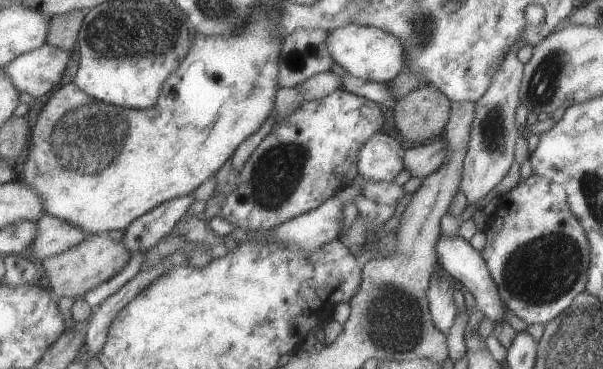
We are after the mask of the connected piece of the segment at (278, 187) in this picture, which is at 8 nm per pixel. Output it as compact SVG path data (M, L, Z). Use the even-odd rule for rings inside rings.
M341 88L323 98L306 102L297 112L275 126L275 130L260 142L242 167L240 187L226 198L220 215L233 226L256 227L261 231L270 230L289 219L316 209L339 189L351 184L351 180L358 173L356 156L360 146L374 132L380 130L382 122L383 116L378 104Z

